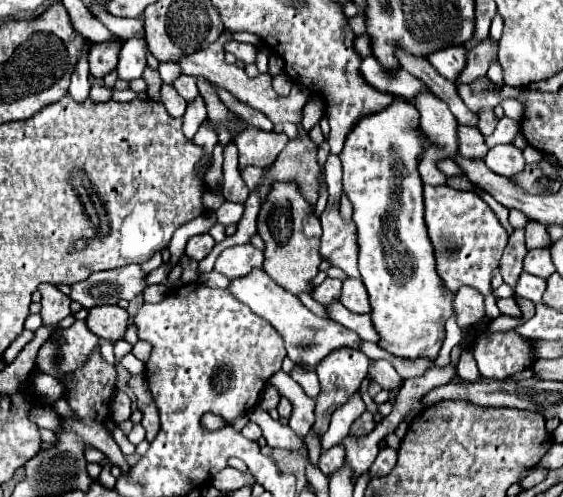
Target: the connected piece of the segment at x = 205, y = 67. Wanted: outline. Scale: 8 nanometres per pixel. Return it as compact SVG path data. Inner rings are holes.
M222 33L222 37L216 41L216 43L212 43L208 49L202 49L202 51L196 51L194 55L190 55L190 57L184 57L178 65L184 69L184 73L186 75L192 75L192 77L206 77L208 81L212 81L214 85L218 85L220 89L226 89L226 91L230 91L236 99L240 99L240 101L244 101L246 105L250 105L250 107L254 107L254 109L258 109L258 111L262 111L272 123L302 123L302 109L304 109L304 105L306 105L306 97L308 97L308 89L306 87L300 87L300 85L294 85L292 87L292 91L290 91L290 95L286 95L286 97L280 97L280 95L276 95L276 91L272 89L272 81L270 81L270 75L258 75L258 77L254 77L254 79L250 79L246 73L244 73L244 69L238 69L236 65L228 65L226 61L224 61L224 49L222 49L222 45L226 43L226 41L230 41L230 33Z

